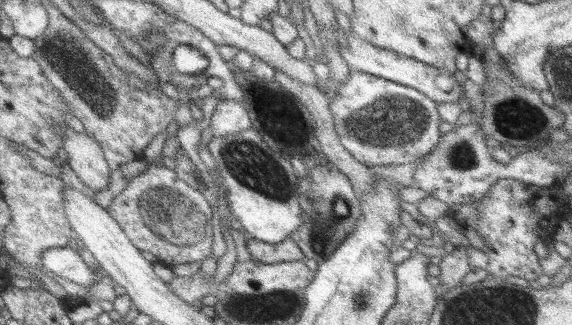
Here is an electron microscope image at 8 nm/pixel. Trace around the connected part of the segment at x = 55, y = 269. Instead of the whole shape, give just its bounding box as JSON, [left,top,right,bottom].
[40,246,103,289]

